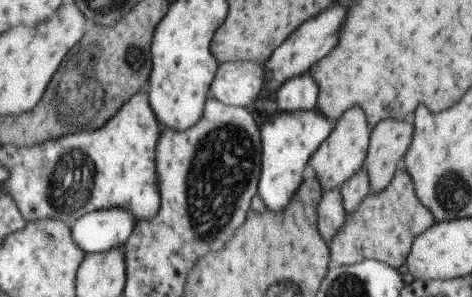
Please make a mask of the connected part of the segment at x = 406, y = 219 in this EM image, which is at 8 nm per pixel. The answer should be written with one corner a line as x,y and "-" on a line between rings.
402,163
388,187
382,192
368,192
352,214
345,214
344,224
329,241
330,261
338,265
351,265
372,259
404,270
412,244
434,222
433,213
421,203
413,180

